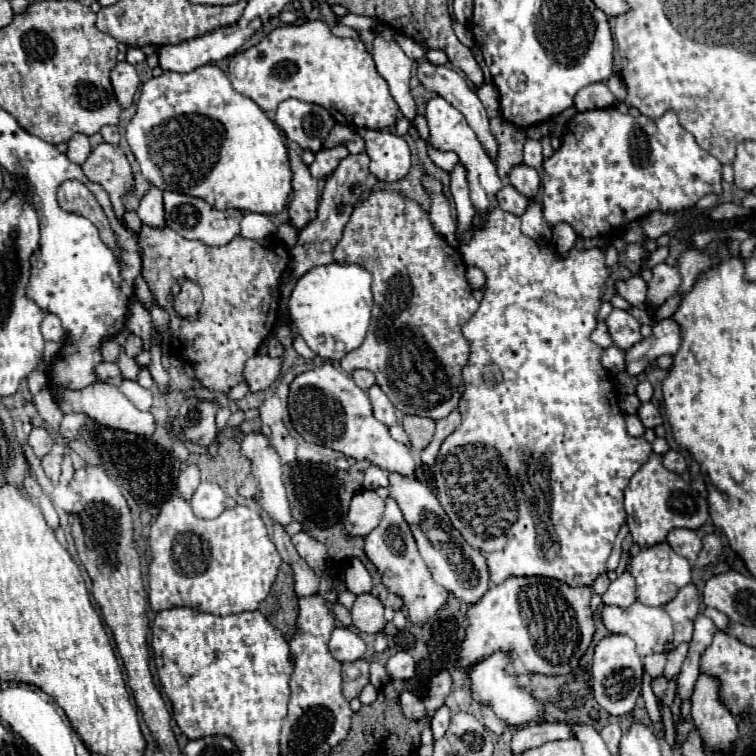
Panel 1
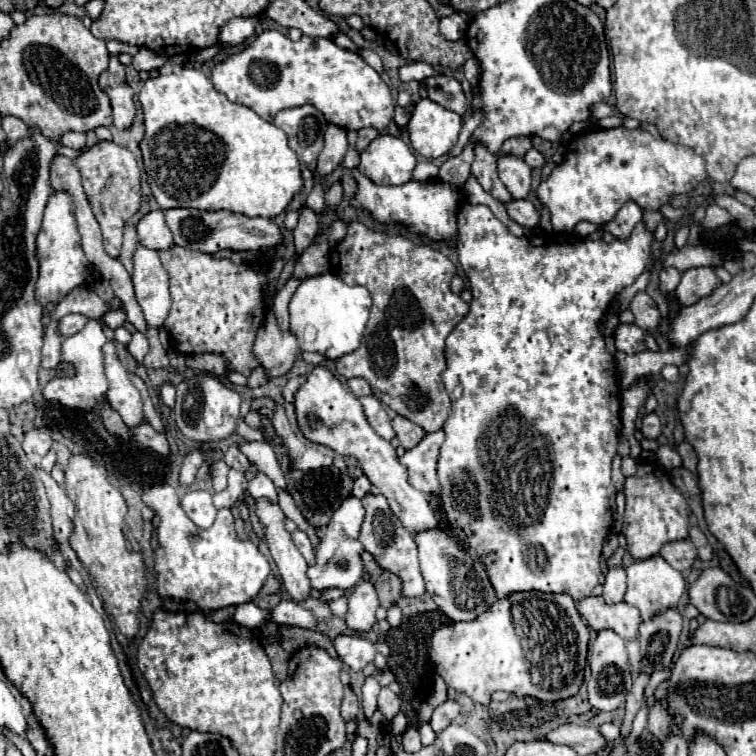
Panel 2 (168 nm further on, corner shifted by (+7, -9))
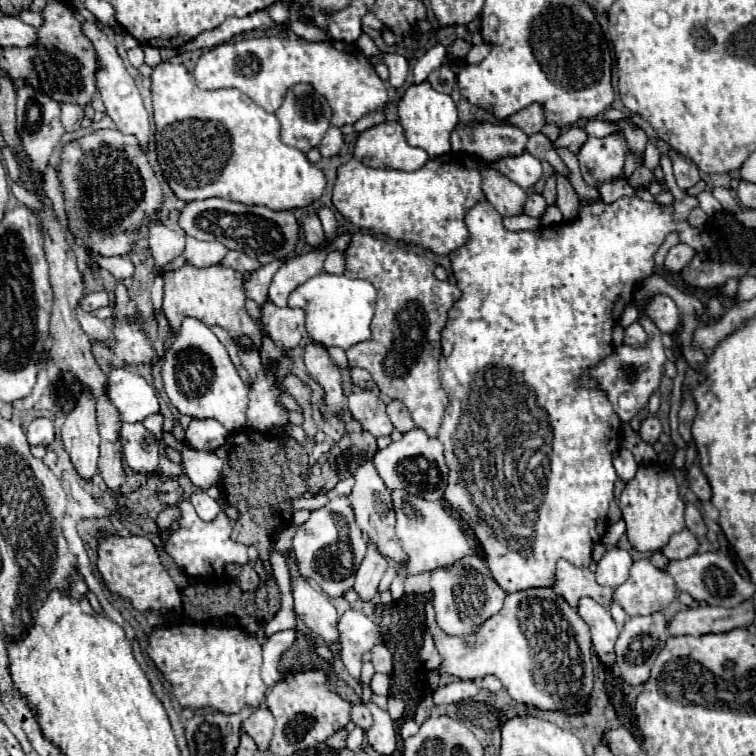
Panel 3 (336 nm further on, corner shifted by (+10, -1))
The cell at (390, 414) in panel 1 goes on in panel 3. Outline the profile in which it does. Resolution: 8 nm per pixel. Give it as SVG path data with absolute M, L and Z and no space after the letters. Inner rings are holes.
M356 390L348 396L348 410L372 436L390 436L394 426L386 416L386 404L374 390Z

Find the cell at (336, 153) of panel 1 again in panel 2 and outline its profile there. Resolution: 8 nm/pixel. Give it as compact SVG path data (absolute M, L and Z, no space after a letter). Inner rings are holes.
M329 124L325 130L325 146L323 146L319 160L317 160L319 176L329 176L343 162L347 148L349 148L347 132L339 126Z

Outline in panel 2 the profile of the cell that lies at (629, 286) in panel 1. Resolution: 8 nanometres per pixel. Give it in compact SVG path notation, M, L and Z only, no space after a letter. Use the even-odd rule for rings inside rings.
M637 292L629 304L629 310L635 316L635 324L643 330L657 330L659 326L659 310L653 298L647 292Z

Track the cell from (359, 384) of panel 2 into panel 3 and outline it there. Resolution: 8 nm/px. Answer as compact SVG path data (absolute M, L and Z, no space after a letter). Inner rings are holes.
M350 368L350 376L352 376L352 384L362 388L362 390L370 390L374 386L370 372L364 368Z

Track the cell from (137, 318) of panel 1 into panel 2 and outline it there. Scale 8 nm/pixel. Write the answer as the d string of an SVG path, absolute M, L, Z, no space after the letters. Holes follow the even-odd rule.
M79 286L71 294L67 294L67 298L63 298L63 302L57 304L57 308L53 312L44 314L45 316L42 318L43 328L46 331L50 320L59 320L59 318L63 318L67 314L73 314L73 312L79 312L87 318L99 320L109 310L111 310L109 302L101 300L93 290L89 290L85 286Z

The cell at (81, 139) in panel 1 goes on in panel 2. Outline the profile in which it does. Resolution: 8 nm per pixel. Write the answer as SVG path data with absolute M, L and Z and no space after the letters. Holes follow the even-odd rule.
M67 132L67 134L63 134L61 144L67 146L67 148L73 148L73 150L83 150L85 148L85 134L81 134L81 132Z

